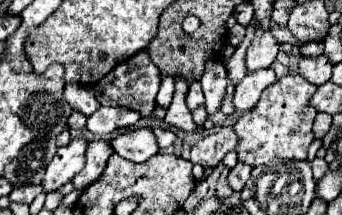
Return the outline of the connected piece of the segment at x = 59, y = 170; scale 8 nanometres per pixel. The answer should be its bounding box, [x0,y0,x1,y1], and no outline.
[42,137,88,193]

